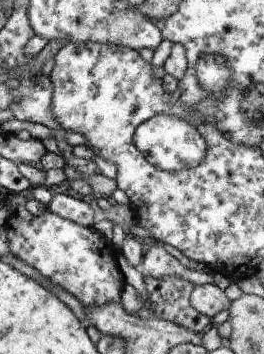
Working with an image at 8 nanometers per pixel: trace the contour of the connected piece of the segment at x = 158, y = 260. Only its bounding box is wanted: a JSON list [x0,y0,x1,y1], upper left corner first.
[143,242,214,285]

